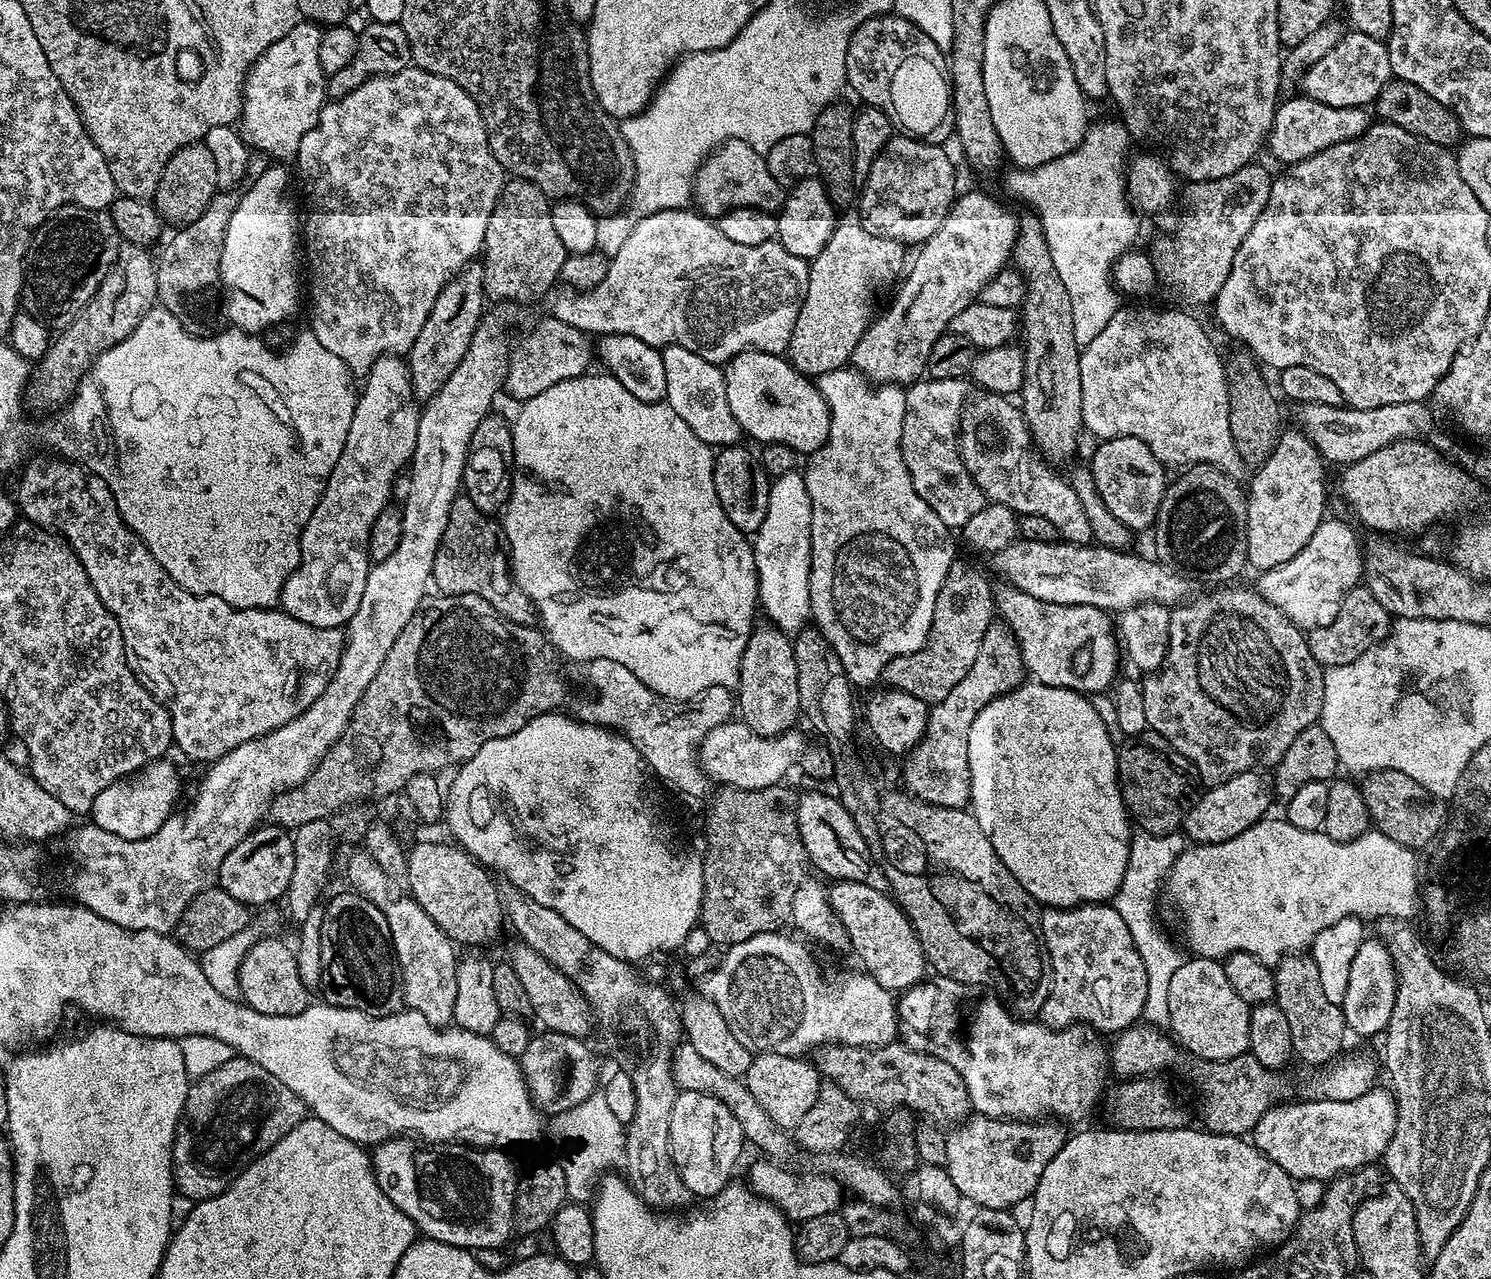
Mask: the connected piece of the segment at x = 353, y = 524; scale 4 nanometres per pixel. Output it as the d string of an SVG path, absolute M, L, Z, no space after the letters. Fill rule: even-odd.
M399 355L379 356L363 381L364 389L359 389L356 398L354 419L350 421L350 434L346 434L346 446L330 478L324 487L314 514L306 522L300 539L300 564L286 578L280 591L279 607L287 616L298 618L315 628L343 629L354 618L362 602L362 590L366 590L366 578L370 567L368 536L381 511L388 507L392 499L392 479L400 472L400 467L411 461L418 438L418 422L422 411L416 395L412 392L412 375L408 365Z

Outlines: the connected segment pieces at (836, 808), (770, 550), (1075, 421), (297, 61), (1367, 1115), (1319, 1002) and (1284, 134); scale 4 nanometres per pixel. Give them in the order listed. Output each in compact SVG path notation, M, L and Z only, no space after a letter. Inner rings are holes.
M824 792L801 795L796 802L796 825L811 867L825 872L820 874L833 876L831 879L836 882L851 880L853 884L865 884L879 892L889 891L888 880L870 854L862 830L854 826L854 818L850 818L846 806L835 795L827 796Z
M791 472L788 475L782 475L777 477L771 483L770 490L770 501L766 510L766 517L763 518L762 526L753 533L752 536L752 553L755 556L755 570L756 570L756 578L757 578L757 597L759 605L761 609L764 610L767 614L765 616L773 625L775 625L778 629L785 632L789 636L794 636L801 630L801 628L805 627L810 620L811 617L811 608L812 603L810 602L810 562L812 561L812 543L810 542L810 521L812 519L812 507L810 506L810 494L809 490L806 488L804 475L800 472Z
M1036 214L1021 215L1018 220L1016 245L1012 251L1011 263L1017 272L1024 275L1024 302L1022 305L1022 347L1024 350L1024 381L1018 393L1018 404L1024 413L1024 421L1032 435L1032 441L1049 462L1068 460L1076 456L1079 436L1084 428L1082 418L1082 370L1080 354L1082 348L1076 344L1074 336L1073 307L1070 297L1050 258L1046 234Z
M298 22L252 65L244 79L242 113L242 135L249 149L265 152L276 162L295 161L302 138L316 125L326 103L326 75L319 62L321 35L321 25Z
M1374 1087L1362 1094L1362 1098L1354 1098L1350 1102L1311 1098L1301 1104L1281 1103L1258 1118L1250 1139L1258 1150L1262 1150L1262 1154L1266 1154L1266 1158L1278 1162L1278 1166L1282 1166L1282 1170L1286 1170L1286 1174L1295 1181L1306 1178L1318 1178L1325 1182L1334 1180L1346 1172L1354 1172L1357 1168L1379 1161L1387 1150L1396 1125L1396 1099L1387 1087L1383 1087Z
M1310 954L1288 956L1275 965L1274 973L1276 980L1274 1002L1280 1007L1282 1014L1286 1014L1295 1059L1301 1060L1304 1064L1320 1064L1319 1066L1333 1063L1345 1051L1344 1010L1341 1005L1326 998L1326 993L1322 991L1318 966L1314 966L1314 958Z
M1303 94L1293 95L1286 100L1276 109L1272 129L1268 132L1266 141L1267 151L1272 151L1284 166L1302 162L1330 146L1338 146L1338 142L1350 142L1370 126L1370 119L1368 120L1364 108L1326 106Z

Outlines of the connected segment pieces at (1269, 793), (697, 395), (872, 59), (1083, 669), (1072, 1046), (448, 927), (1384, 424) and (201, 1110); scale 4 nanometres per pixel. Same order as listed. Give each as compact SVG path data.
M1260 770L1243 772L1204 791L1197 795L1194 806L1182 821L1185 837L1196 844L1217 844L1242 834L1242 830L1265 819L1269 815L1268 807L1274 804L1274 789L1269 777Z
M670 344L661 351L666 368L666 402L710 446L736 446L741 443L742 433L738 418L726 402L726 382L721 365L711 364L706 358L694 354L677 344Z
M872 14L868 19L861 20L848 43L846 74L847 87L853 88L864 104L885 112L901 133L914 136L917 140L927 140L930 144L945 143L944 132L940 127L950 120L950 68L946 63L946 52L936 46L918 26L897 14Z
M1007 582L995 585L994 608L1003 623L1007 624L1009 630L1016 636L1027 675L1035 683L1069 688L1085 694L1104 694L1115 682L1116 671L1120 668L1120 656L1122 660L1122 648L1114 631L1113 617L1103 608L1042 602L1030 594L1019 592L1016 587Z
M925 978L916 984L913 988L907 989L899 997L898 1000L898 1036L908 1047L925 1052L931 1056L942 1056L946 1062L950 1062L950 1066L954 1066L954 1070L958 1070L958 1074L964 1080L964 1085L968 1091L968 1100L971 1107L975 1109L981 1116L994 1116L998 1120L1007 1120L1009 1118L1023 1118L1025 1120L1039 1120L1041 1118L1059 1118L1061 1121L1080 1120L1083 1116L1088 1116L1092 1112L1092 1107L1099 1105L1102 1100L1102 1093L1105 1091L1104 1075L1110 1072L1110 1052L1107 1047L1104 1048L1096 1040L1091 1040L1089 1029L1084 1026L1073 1026L1070 1028L1047 1028L1041 1024L1036 1018L1017 1018L1006 1007L1003 1000L995 994L988 994L985 1000L980 1000L976 1004L976 1013L972 1016L972 1021L968 1024L968 1037L965 1038L964 1044L956 1037L956 1031L960 1028L960 992L961 989L952 982L941 982L939 979L931 980Z
M424 840L407 849L407 891L457 945L484 944L487 940L498 939L500 931L506 928L506 915L497 881L492 881L489 869L463 848L447 843Z
M1305 400L1297 403L1296 420L1299 431L1305 432L1314 442L1320 455L1329 465L1340 464L1347 466L1366 458L1366 454L1374 454L1374 450L1382 450L1382 446L1390 446L1399 440L1415 440L1427 437L1432 428L1433 409L1427 403L1415 400L1414 402L1394 402L1394 406L1374 406L1373 408L1349 408L1339 404L1317 404L1314 400Z
M233 1055L231 1060L222 1062L218 1070L210 1070L210 1074L197 1076L189 1083L172 1143L172 1182L175 1191L181 1196L189 1196L194 1202L222 1194L235 1182L238 1174L246 1170L246 1166L253 1164L305 1119L306 1105L298 1094L294 1094L294 1090L290 1090L290 1086L282 1086L274 1074L266 1074L262 1066L250 1062L245 1056Z

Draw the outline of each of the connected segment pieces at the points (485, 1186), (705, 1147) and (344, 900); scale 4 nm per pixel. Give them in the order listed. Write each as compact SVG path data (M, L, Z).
M406 1135L383 1140L371 1149L370 1155L380 1192L386 1194L386 1198L394 1202L394 1206L398 1206L406 1218L413 1220L427 1239L475 1250L482 1247L503 1249L507 1240L514 1236L514 1198L518 1171L512 1165L508 1157L511 1155L507 1151L474 1148L455 1142L425 1142Z
M677 1091L674 1111L670 1113L670 1150L674 1166L693 1197L711 1198L733 1183L732 1171L744 1148L744 1131L738 1126L738 1118L734 1118L718 1098L710 1094Z
M345 890L325 903L324 921L321 930L322 964L319 991L324 991L323 1003L339 1008L362 1010L371 1016L392 1016L404 1008L404 983L400 977L400 967L396 961L396 951L392 949L392 939L388 936L386 918L374 902L357 892Z

